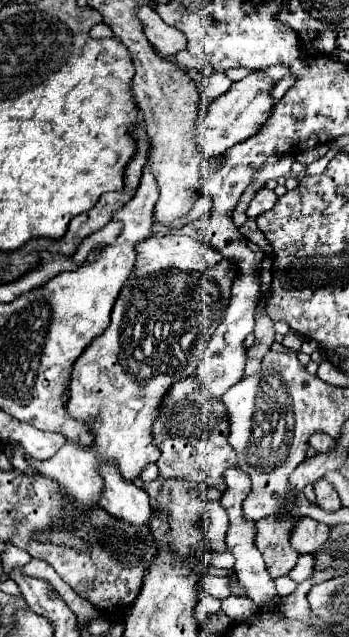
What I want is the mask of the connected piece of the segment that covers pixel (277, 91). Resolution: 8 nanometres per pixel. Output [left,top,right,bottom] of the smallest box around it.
[270,76,294,104]

